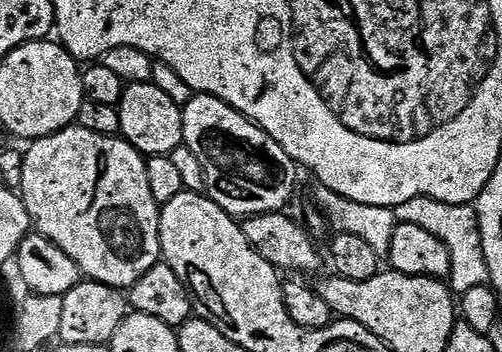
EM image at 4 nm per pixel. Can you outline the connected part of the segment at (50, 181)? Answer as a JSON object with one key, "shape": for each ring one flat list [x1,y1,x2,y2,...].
{"shape":[[70,126,42,140,34,140,26,148,29,149,23,152,23,182,19,192,32,227,55,242,55,246,79,266,82,277,128,290,151,266,158,264,162,259,161,208,147,183,146,157,132,148,128,140,121,136,91,134,91,130]]}

